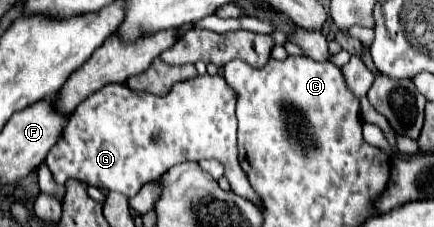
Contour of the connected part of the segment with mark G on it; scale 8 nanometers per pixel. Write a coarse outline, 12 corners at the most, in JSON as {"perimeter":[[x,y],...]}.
{"perimeter":[[222,75],[86,97],[45,163],[134,197],[184,161],[238,165]]}

